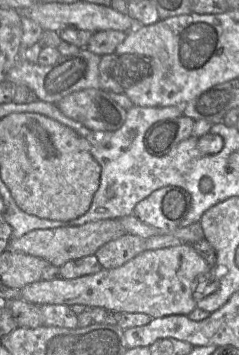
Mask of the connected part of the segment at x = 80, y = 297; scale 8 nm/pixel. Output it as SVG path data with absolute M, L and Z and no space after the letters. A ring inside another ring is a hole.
M180 244L167 248L145 250L122 266L114 269L102 268L97 273L73 279L41 279L26 285L22 290L20 297L39 306L43 304L64 304L68 306L81 304L92 308L103 307L107 310L114 310L121 313L145 313L152 318L159 318L168 315L187 316L196 308L197 296L201 293L201 288L211 285L211 288L213 289L214 286L217 286L217 282L214 279L210 280L208 283L199 282L197 292L193 295L191 284L198 275L205 275L205 280L203 281L207 281L207 276L211 277L211 267L196 252L193 245Z

